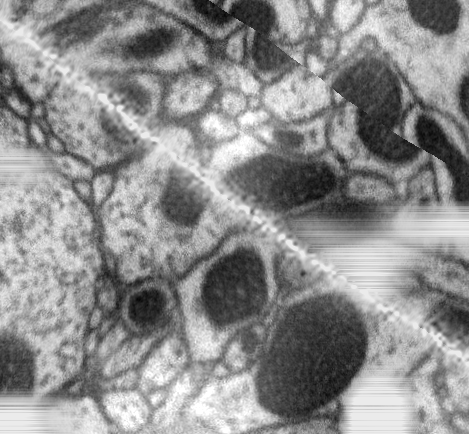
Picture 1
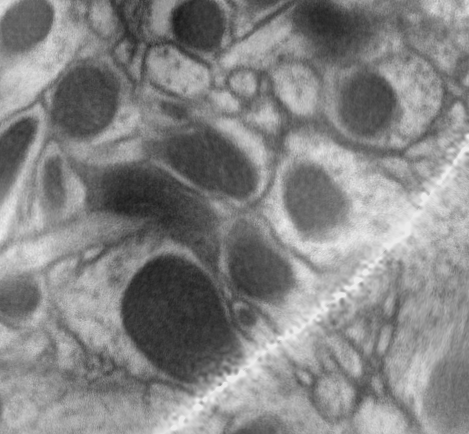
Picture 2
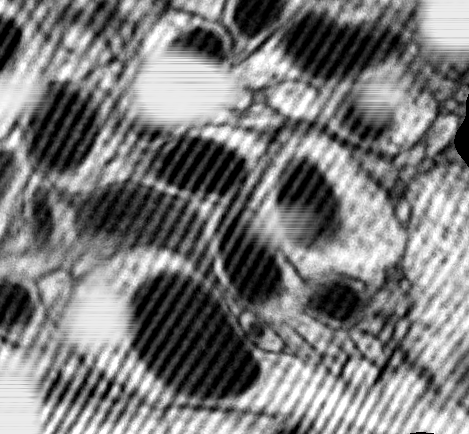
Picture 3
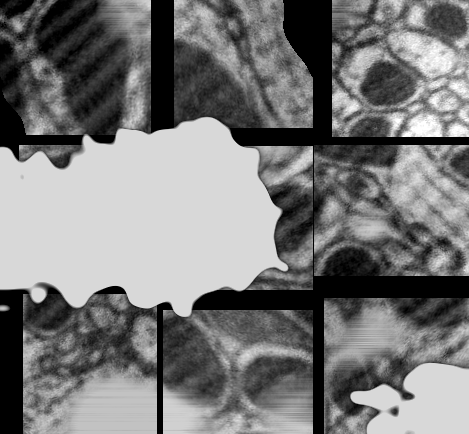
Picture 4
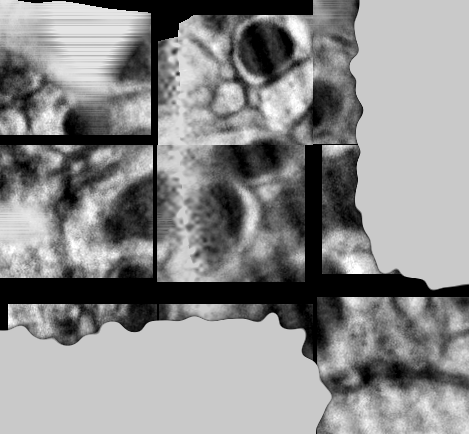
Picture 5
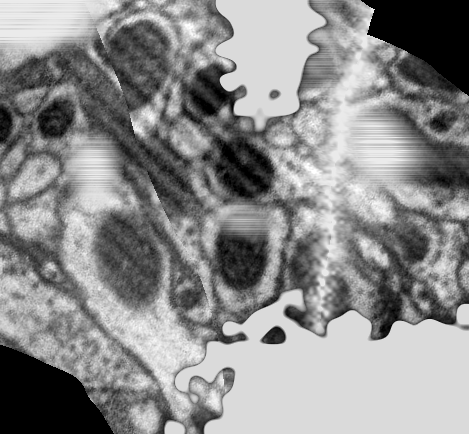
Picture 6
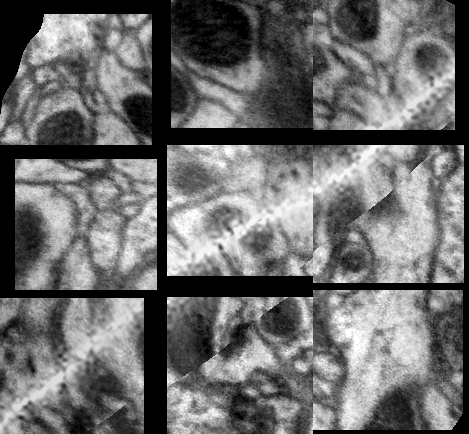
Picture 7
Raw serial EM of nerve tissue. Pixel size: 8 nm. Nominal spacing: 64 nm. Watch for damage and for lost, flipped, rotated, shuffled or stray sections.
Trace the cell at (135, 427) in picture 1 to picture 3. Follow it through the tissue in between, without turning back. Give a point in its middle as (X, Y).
(358, 375)

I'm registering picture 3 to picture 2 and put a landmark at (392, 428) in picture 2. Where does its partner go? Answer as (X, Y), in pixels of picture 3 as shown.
(410, 400)

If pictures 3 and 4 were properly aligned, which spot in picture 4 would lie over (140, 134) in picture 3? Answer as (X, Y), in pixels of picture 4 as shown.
(454, 17)

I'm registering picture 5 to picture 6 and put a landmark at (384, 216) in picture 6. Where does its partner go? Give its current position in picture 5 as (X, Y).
(119, 117)

